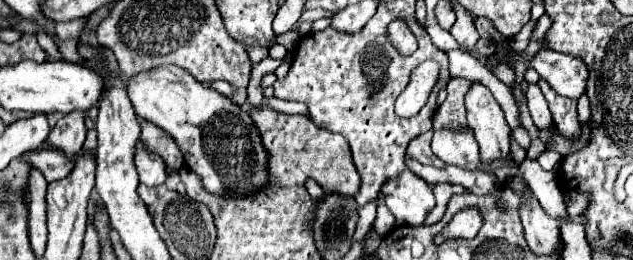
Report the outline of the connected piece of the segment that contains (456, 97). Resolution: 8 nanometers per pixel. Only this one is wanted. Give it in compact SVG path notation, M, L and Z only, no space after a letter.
M455 78L447 84L447 100L441 104L437 114L433 116L433 131L447 128L447 126L465 126L465 106L463 96L469 88L469 82L463 78Z

